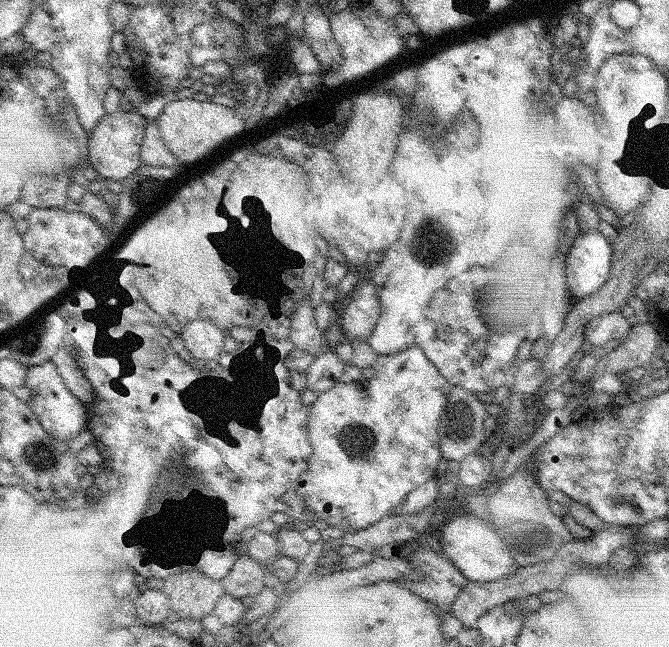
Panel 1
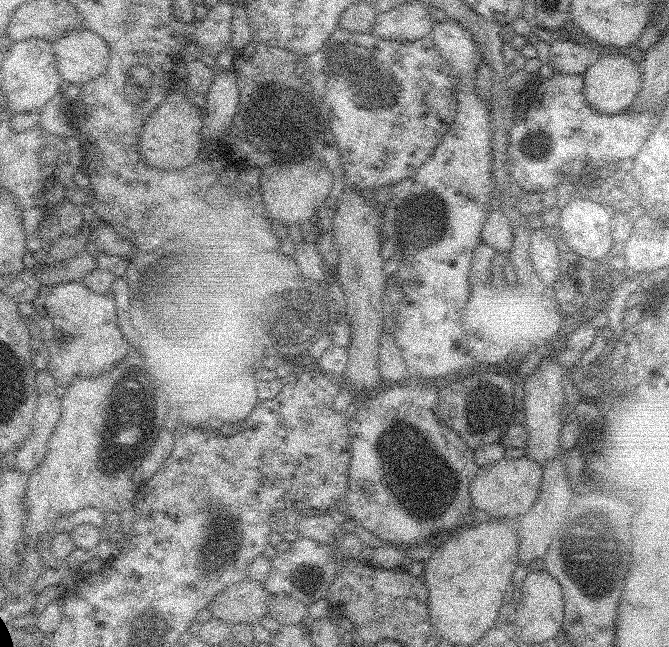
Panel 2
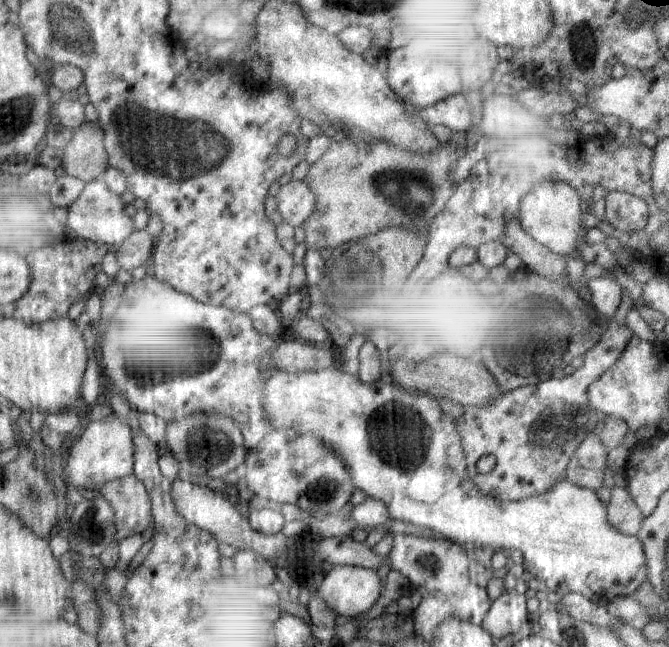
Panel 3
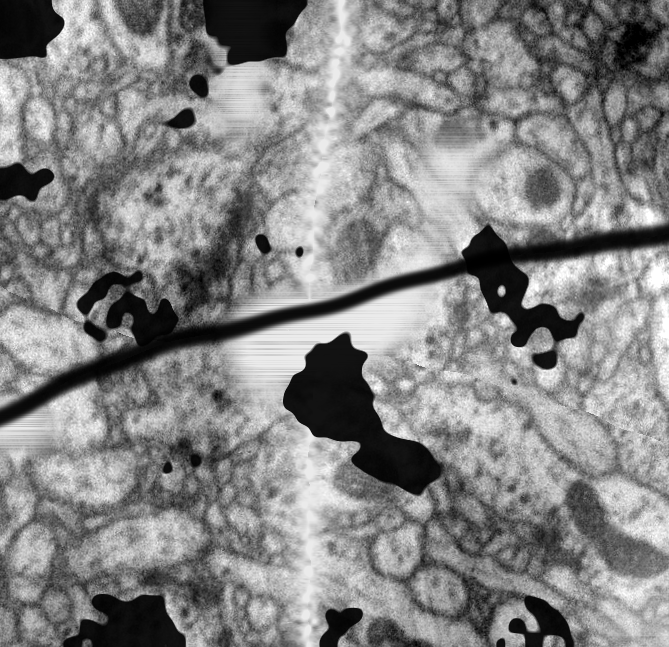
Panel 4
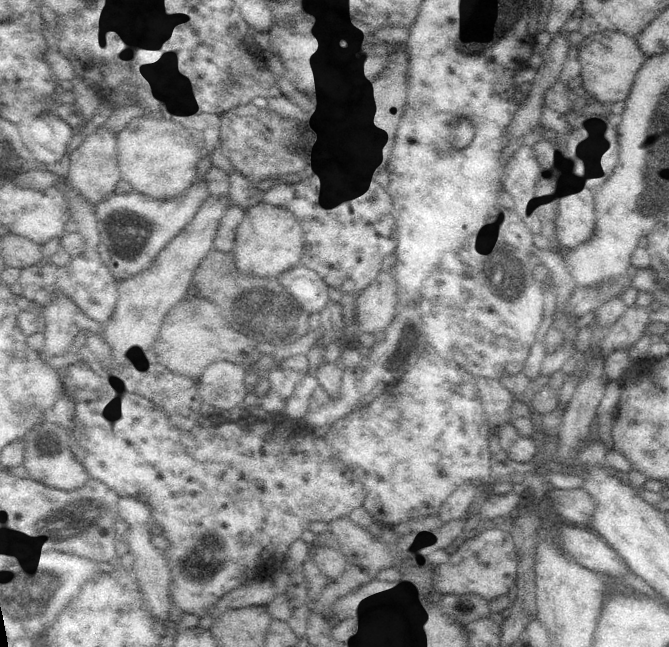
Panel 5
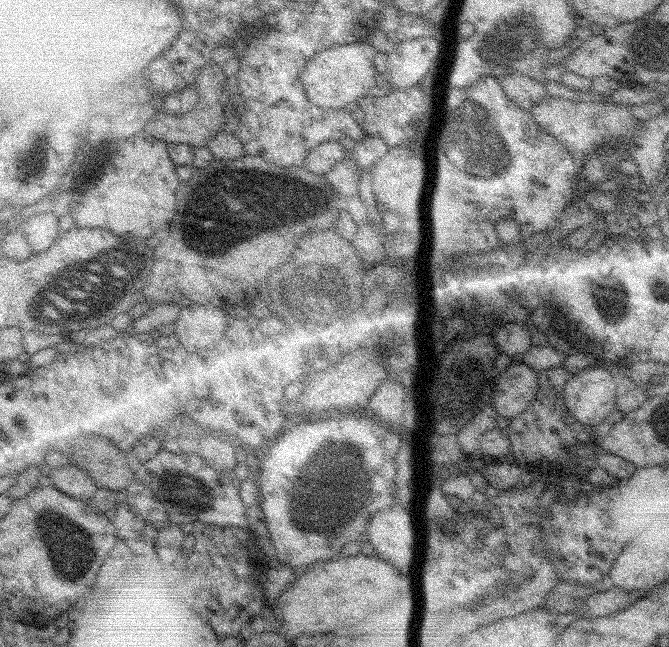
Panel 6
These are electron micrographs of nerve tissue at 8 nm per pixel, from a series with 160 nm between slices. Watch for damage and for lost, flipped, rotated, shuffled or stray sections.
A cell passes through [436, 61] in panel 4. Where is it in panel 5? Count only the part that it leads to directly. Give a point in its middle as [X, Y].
[65, 321]

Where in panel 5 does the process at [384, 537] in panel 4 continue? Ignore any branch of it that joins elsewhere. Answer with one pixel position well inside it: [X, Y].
[576, 219]

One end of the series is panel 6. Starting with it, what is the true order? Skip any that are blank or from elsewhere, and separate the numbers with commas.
6, 2, 3, 1, 5, 4

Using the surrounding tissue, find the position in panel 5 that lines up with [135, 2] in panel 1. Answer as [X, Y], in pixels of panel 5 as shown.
[81, 44]

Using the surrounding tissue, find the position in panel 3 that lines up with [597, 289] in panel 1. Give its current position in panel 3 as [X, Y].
[344, 594]

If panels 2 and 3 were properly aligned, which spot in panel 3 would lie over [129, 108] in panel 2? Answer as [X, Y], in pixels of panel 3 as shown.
[604, 196]

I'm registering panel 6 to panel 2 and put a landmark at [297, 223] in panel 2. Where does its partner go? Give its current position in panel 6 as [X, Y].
[375, 226]

